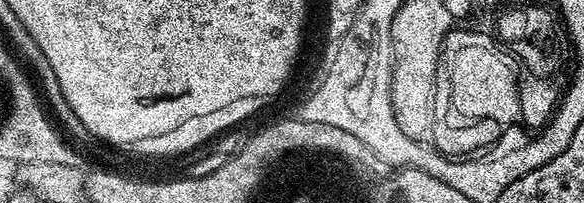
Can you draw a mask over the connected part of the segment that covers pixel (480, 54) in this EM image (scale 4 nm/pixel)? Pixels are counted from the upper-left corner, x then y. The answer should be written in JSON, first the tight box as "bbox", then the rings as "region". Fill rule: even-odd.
{"bbox":[435,27,520,126],"region":[[[465,27],[452,28],[443,39],[437,60],[435,90],[440,95],[441,119],[451,126],[461,125],[462,120],[483,118],[508,125],[520,118],[520,95],[513,87],[512,79],[514,66],[487,45],[490,45],[488,38]]]}

